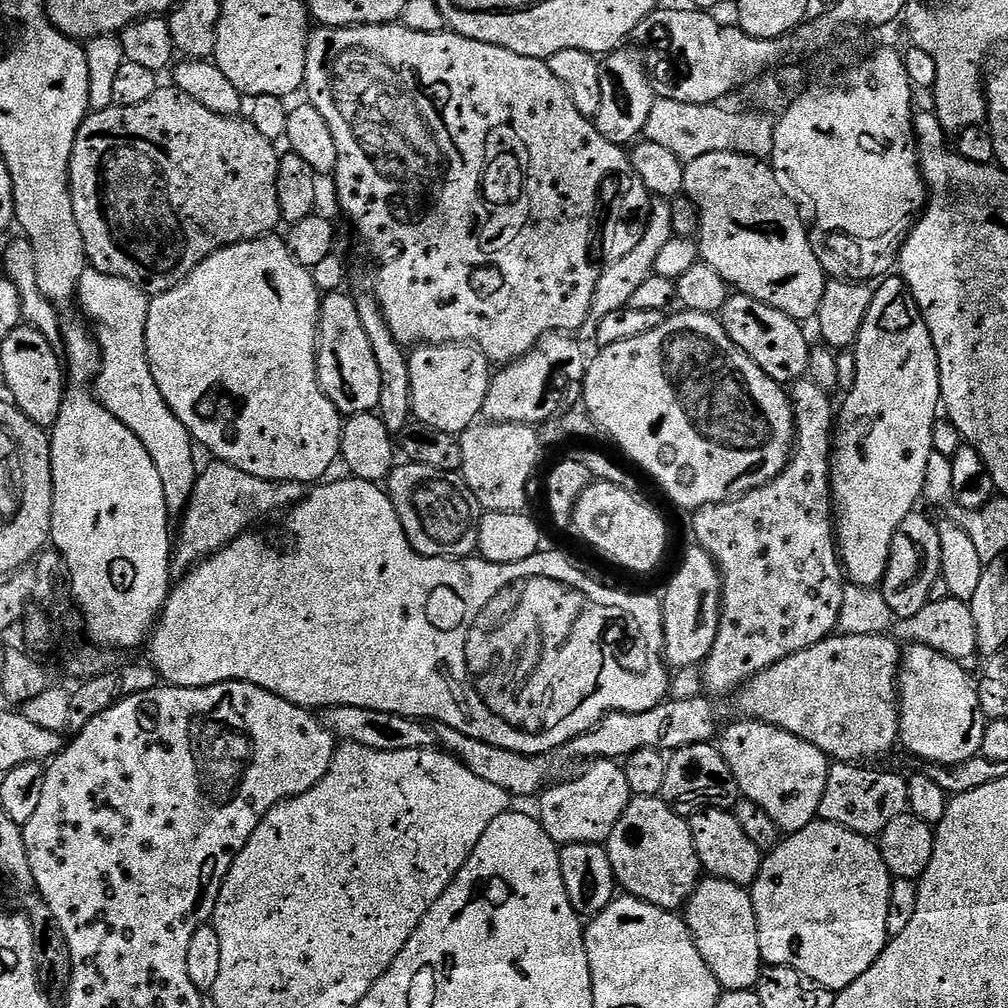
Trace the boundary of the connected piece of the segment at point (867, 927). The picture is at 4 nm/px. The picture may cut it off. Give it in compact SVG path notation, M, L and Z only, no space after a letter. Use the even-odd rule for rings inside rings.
M817 818L812 821L810 826L785 835L761 859L758 878L750 885L752 905L758 922L758 946L760 947L761 961L774 968L793 968L798 970L798 974L810 978L815 984L819 984L821 988L828 988L835 993L841 992L846 986L850 986L858 978L862 978L862 974L866 974L866 970L870 970L870 966L874 966L874 962L880 957L885 946L888 945L890 937L886 930L886 914L890 911L890 890L892 889L893 879L894 877L889 872L875 839L860 836L858 833L846 830L834 822L826 822Z

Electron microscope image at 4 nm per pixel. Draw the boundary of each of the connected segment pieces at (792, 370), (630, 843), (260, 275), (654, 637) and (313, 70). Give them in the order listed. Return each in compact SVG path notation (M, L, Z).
M747 294L729 295L719 310L718 319L726 334L770 378L788 386L808 376L810 343L801 321L782 314L774 306Z
M633 796L606 847L616 883L627 895L659 908L680 910L700 883L702 869L694 850L691 823L672 808L675 807L660 796Z
M269 234L258 240L244 240L241 244L230 244L211 252L205 260L196 265L178 286L165 292L155 293L148 301L148 317L146 318L146 350L150 374L154 374L154 382L158 382L158 390L162 390L162 398L170 406L170 410L186 426L192 439L201 448L209 448L217 461L232 464L238 470L246 471L256 478L268 480L293 480L307 486L323 481L329 475L332 463L337 463L340 456L340 433L342 431L342 413L336 409L334 402L326 398L316 380L316 369L310 359L314 348L316 326L320 319L320 302L322 294L314 286L314 278L309 269L303 268L290 254L287 243L279 240L279 235Z
M329 479L327 482L313 487L307 493L307 496L287 513L289 516L288 521L284 524L284 533L277 538L276 544L272 540L267 540L264 536L240 535L236 540L229 542L224 548L218 549L207 559L201 560L181 580L175 581L174 587L168 593L168 601L164 604L164 611L160 613L156 621L154 631L150 636L150 643L147 645L147 648L149 647L148 652L152 655L150 664L161 681L167 682L173 688L205 688L211 684L226 684L230 680L244 680L248 684L265 688L267 692L273 692L275 696L280 696L283 700L290 701L291 704L297 704L299 708L323 710L325 708L337 708L338 706L362 706L366 710L382 710L399 716L410 716L412 719L421 722L437 720L438 723L445 724L445 729L461 732L470 738L478 738L490 746L505 748L523 756L543 756L546 752L561 748L563 744L570 743L574 737L590 731L608 712L645 712L660 703L657 695L669 689L670 668L664 659L664 619L662 618L662 604L657 597L655 600L652 596L631 596L628 592L619 592L616 588L607 588L606 585L599 584L596 580L591 580L582 569L575 568L560 552L541 550L522 562L514 562L507 565L495 564L489 560L481 560L479 558L420 556L417 552L413 552L412 547L406 543L404 531L398 518L398 510L394 510L392 500L387 491L379 483L371 480L347 479Z
M393 22L390 24L353 24L351 28L326 28L320 26L309 35L306 47L308 49L308 57L306 58L306 66L304 67L304 92L308 94L306 96L307 101L314 105L315 109L321 112L326 118L327 126L330 127L330 134L333 135L334 142L338 146L338 162L336 163L334 173L334 179L336 179L336 200L340 203L341 210L352 219L355 228L358 230L371 254L383 261L380 269L376 272L376 289L374 289L374 295L376 303L379 304L382 314L386 318L386 326L390 326L390 334L394 336L401 346L409 346L408 344L412 344L411 346L423 346L425 344L471 342L483 352L489 362L496 366L503 366L511 364L512 361L525 356L529 350L536 347L536 343L541 338L550 332L572 334L575 333L575 328L585 327L588 324L588 314L592 305L592 299L594 298L594 290L598 286L602 274L610 265L616 264L622 258L630 255L634 250L634 246L638 246L638 242L642 242L644 230L650 223L650 217L648 217L650 193L647 186L638 178L636 171L633 170L629 153L621 145L602 138L602 134L597 130L595 123L589 117L578 114L578 110L574 106L574 102L570 102L570 94L566 94L562 82L558 82L558 78L554 78L554 74L550 74L550 66L547 59L539 60L538 58L530 58L522 54L514 54L514 50L506 50L502 46L494 46L486 42L471 40L451 30L443 32L415 32L402 22Z

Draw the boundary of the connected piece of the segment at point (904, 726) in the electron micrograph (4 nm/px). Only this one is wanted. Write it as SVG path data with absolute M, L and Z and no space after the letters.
M909 643L900 657L900 674L898 677L898 703L900 706L899 743L912 756L925 760L928 766L951 766L966 762L966 758L980 755L982 734L986 717L980 709L980 694L977 685L968 677L965 665L953 660L930 646Z

